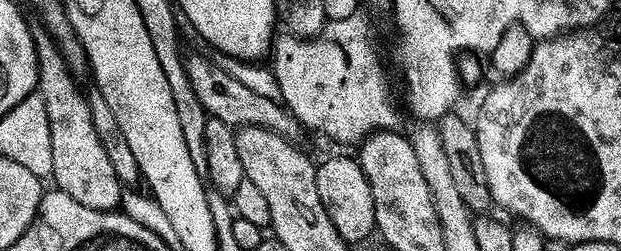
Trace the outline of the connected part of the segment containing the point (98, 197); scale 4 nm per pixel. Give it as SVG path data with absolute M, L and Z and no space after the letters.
M31 18L29 25L38 58L36 91L42 95L47 109L52 141L52 179L58 182L55 183L57 190L68 193L68 197L80 201L80 205L88 205L88 209L115 210L122 202L124 185L116 177L112 161L108 161L108 153L96 133L94 118L83 88L66 68L64 57L59 53L41 18Z

